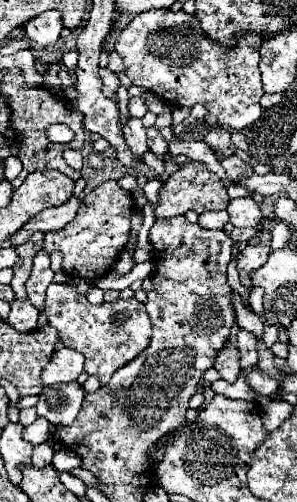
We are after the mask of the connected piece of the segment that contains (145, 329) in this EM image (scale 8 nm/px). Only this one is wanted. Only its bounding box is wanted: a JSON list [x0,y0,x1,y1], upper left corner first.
[45,283,151,385]

